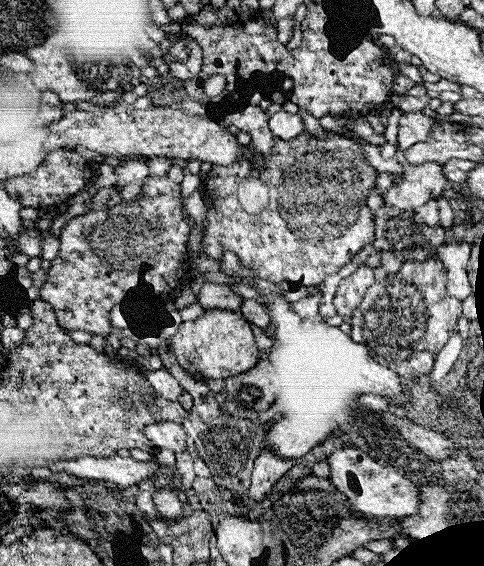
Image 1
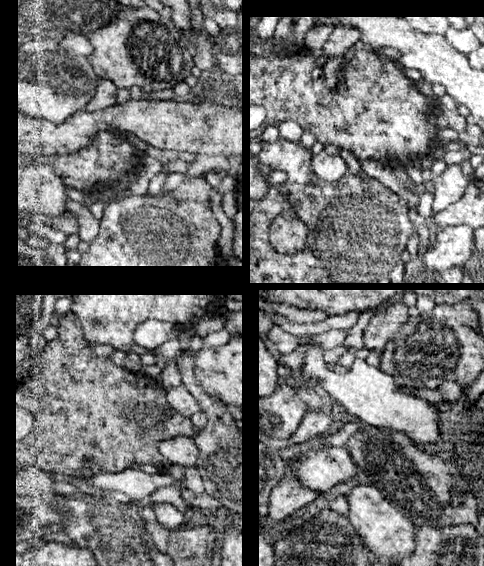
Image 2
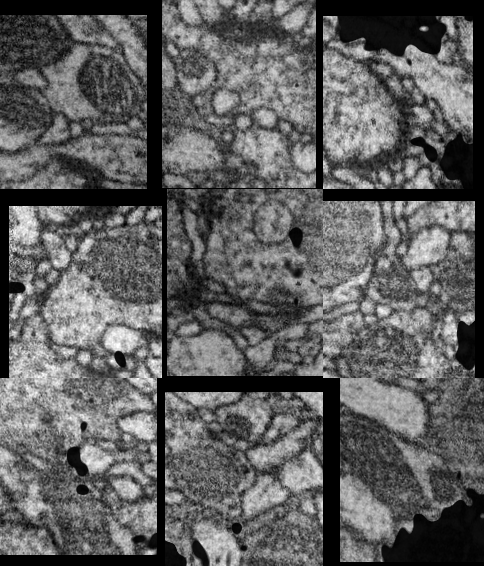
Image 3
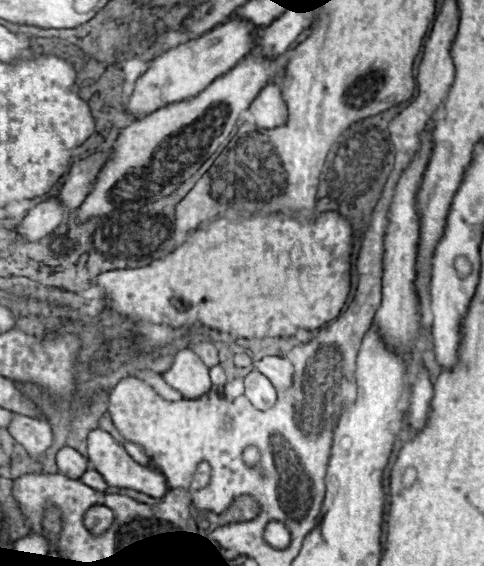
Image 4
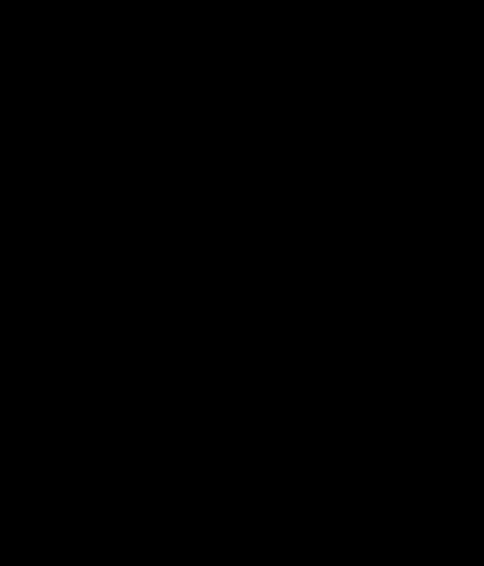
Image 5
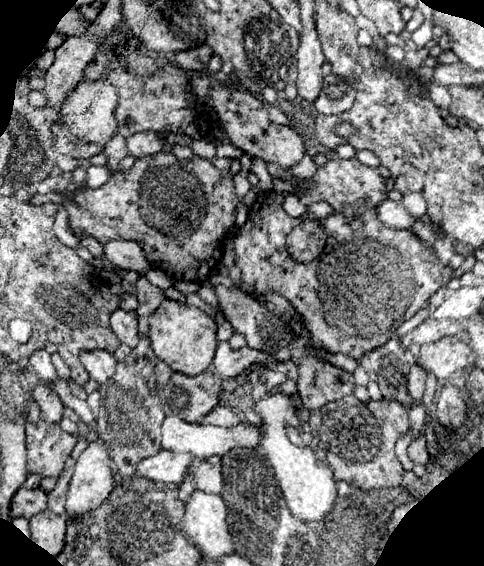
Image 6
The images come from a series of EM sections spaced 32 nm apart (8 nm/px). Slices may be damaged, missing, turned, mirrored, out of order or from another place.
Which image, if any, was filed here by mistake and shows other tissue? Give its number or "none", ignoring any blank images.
4

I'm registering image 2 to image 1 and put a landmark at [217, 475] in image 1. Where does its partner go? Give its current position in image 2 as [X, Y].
[227, 497]

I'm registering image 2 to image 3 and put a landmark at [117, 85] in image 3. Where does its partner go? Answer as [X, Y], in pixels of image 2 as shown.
[164, 50]

